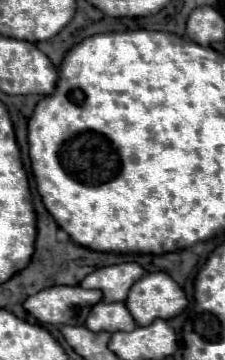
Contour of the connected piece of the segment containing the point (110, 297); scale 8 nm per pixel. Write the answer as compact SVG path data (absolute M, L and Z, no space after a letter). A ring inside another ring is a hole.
M122 263L102 267L84 277L80 287L84 289L100 289L104 293L106 303L124 301L128 289L144 275L144 269L138 263Z

